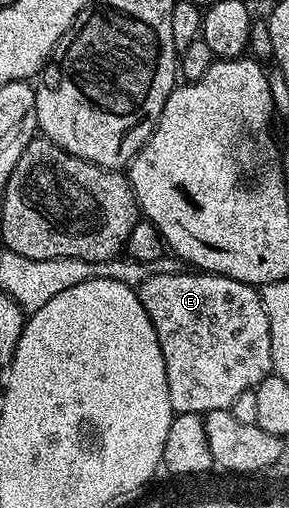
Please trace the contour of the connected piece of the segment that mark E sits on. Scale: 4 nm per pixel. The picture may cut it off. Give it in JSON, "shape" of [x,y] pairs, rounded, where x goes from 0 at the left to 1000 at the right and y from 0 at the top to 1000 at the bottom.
{"shape":[[[651,537],[516,545],[474,571],[571,703],[595,811],[702,821],[720,809],[789,807],[834,774],[872,768],[917,740],[941,736],[931,624],[917,616],[907,579],[872,559],[775,541]]]}

